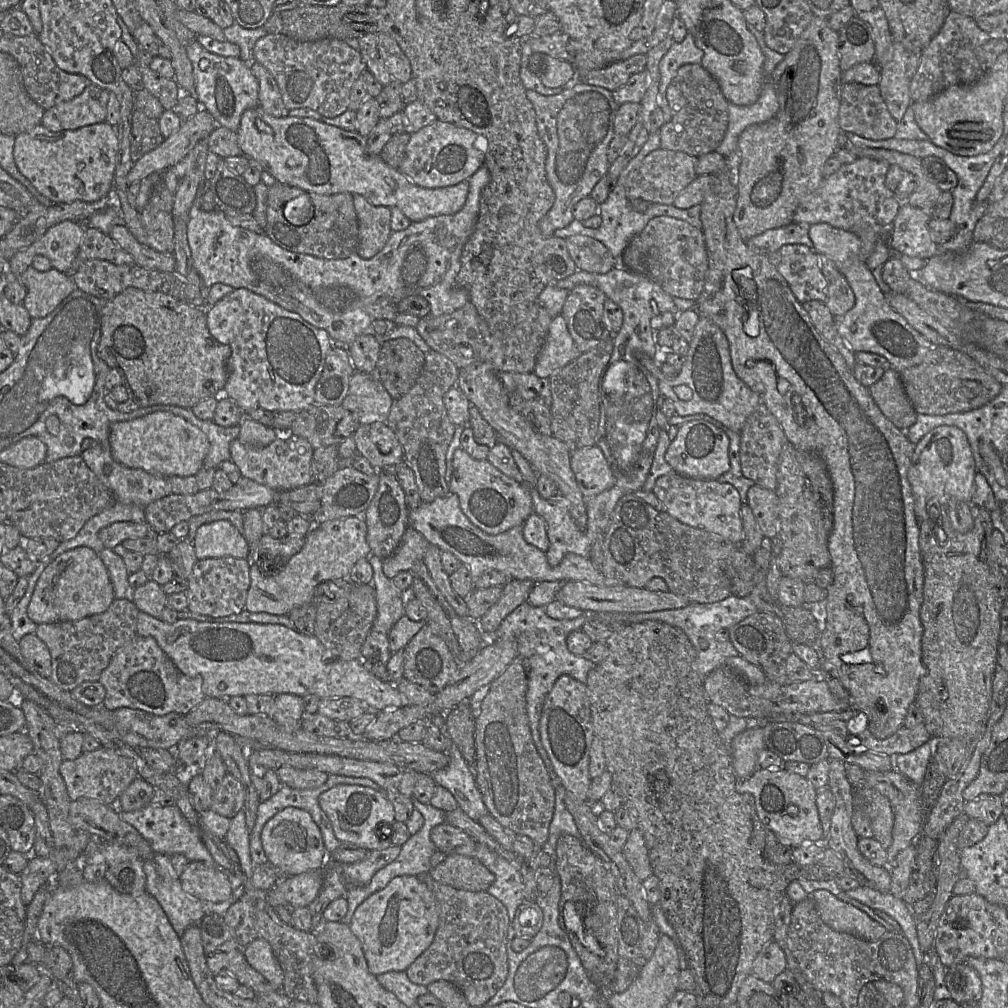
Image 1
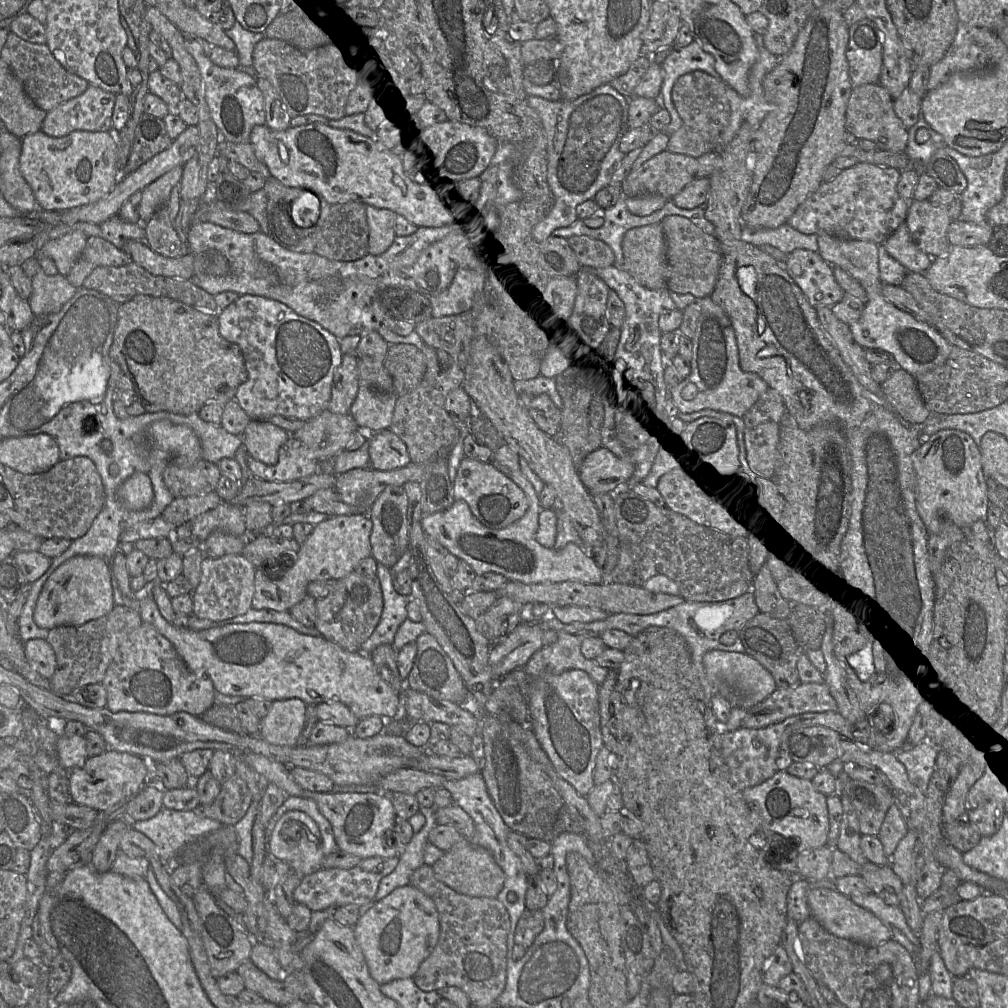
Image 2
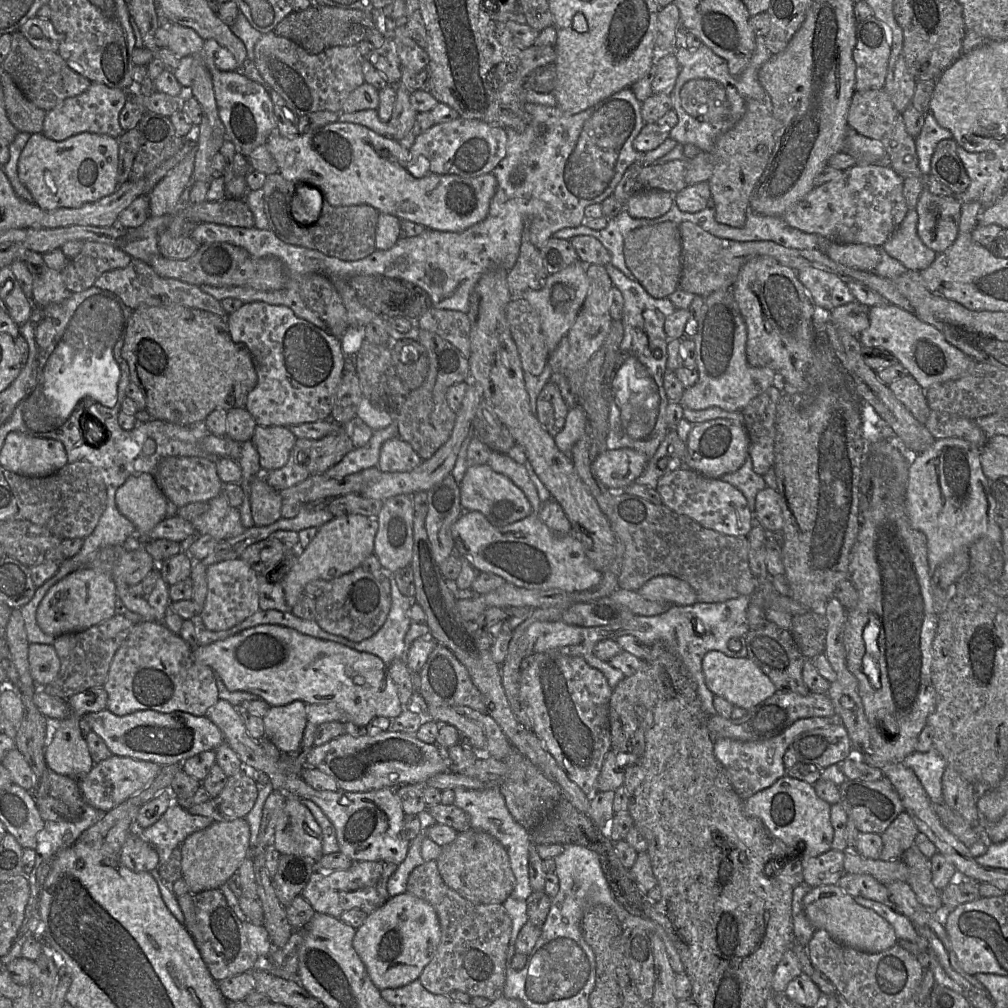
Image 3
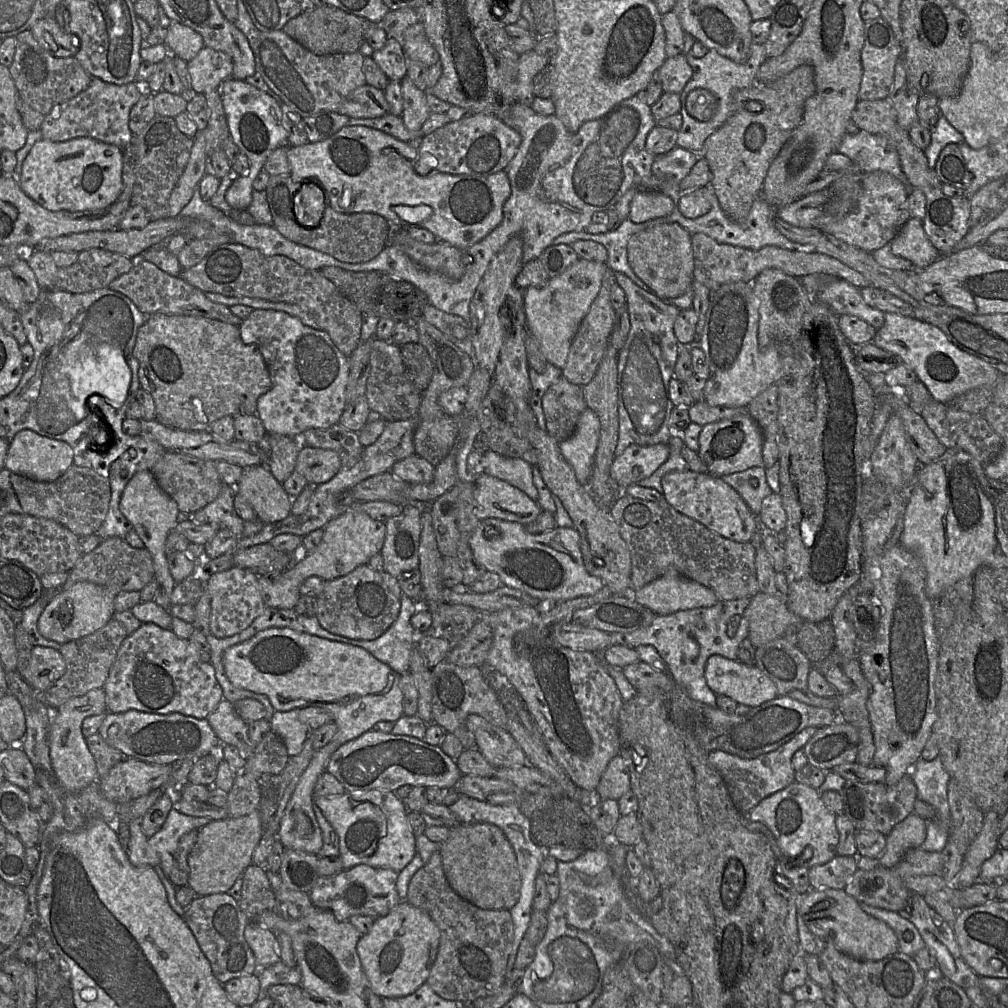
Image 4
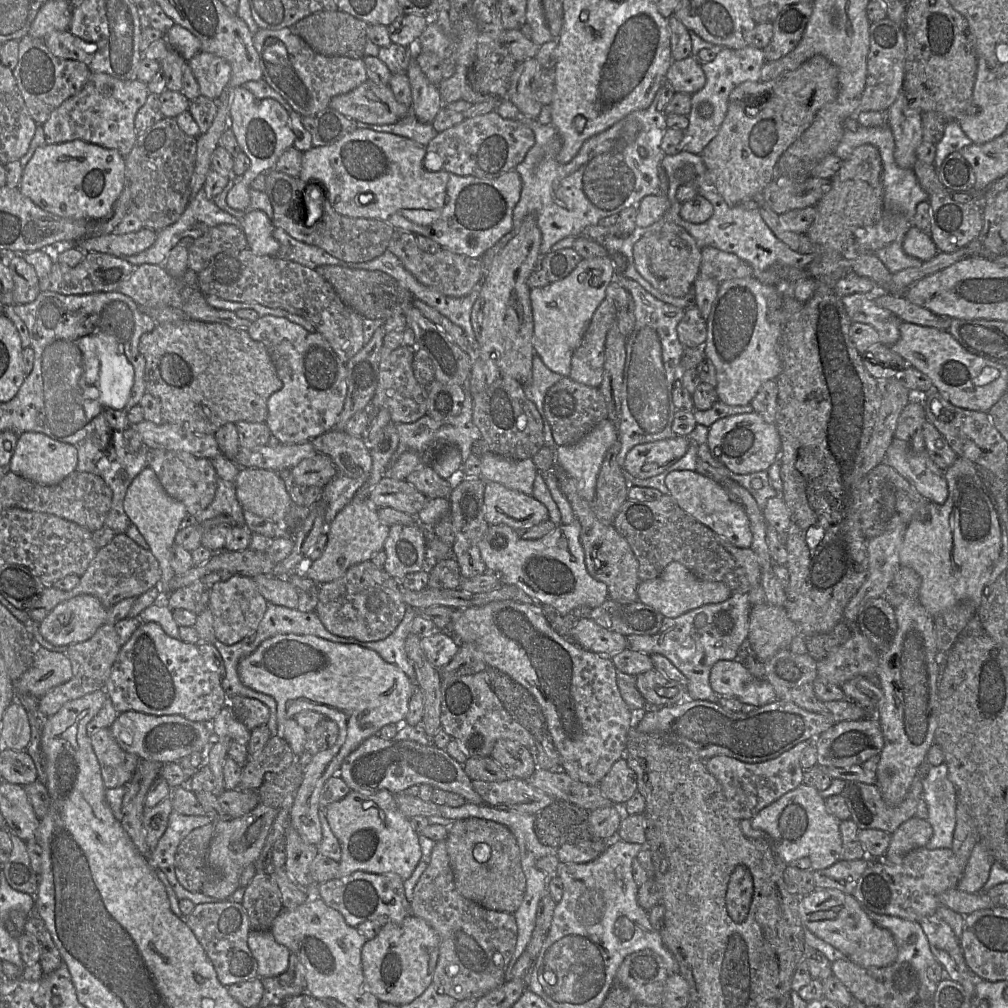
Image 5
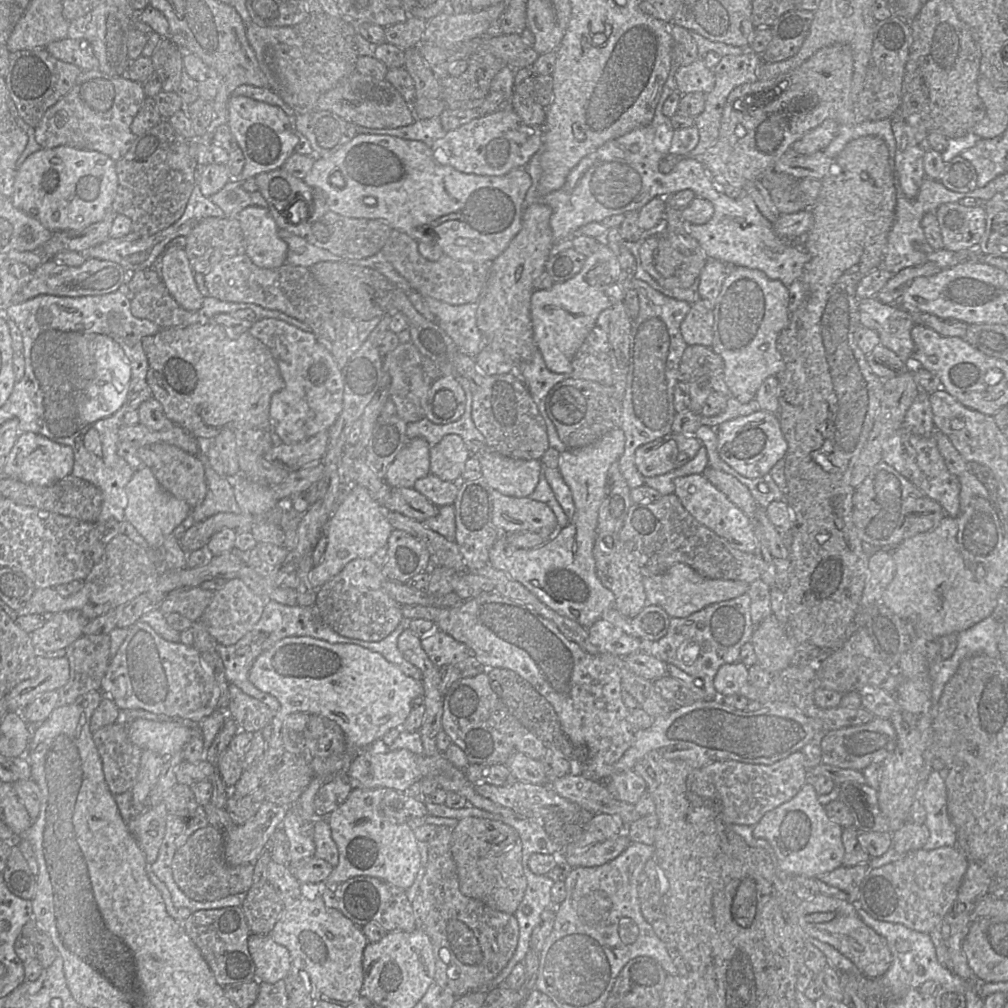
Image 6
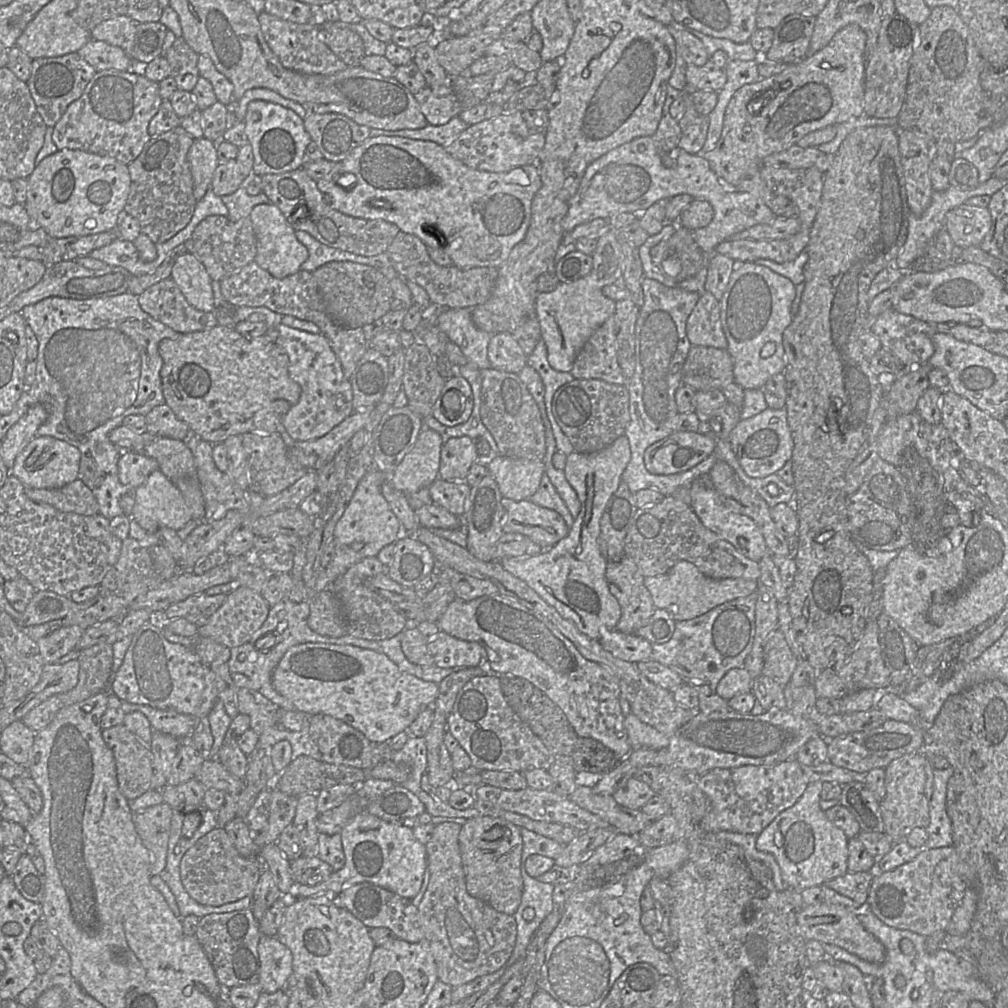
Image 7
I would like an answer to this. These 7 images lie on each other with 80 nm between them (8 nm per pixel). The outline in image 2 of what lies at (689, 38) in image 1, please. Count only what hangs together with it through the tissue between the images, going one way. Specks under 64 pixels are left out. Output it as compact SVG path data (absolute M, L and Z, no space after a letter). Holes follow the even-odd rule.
M695 38L688 46L673 46L669 55L662 62L661 68L663 83L659 101L661 107L666 109L671 116L670 123L666 128L666 133L669 135L682 125L682 119L672 101L672 87L676 80L681 75L695 70L704 71L715 78L720 78L720 76L715 70L714 57L706 53Z

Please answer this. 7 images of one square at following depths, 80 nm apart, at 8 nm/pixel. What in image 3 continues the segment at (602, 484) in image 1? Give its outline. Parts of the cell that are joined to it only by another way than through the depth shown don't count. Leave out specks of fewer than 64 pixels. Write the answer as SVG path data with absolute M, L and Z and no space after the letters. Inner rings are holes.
M631 448L605 450L592 462L593 475L612 491L624 490L643 474L649 458Z

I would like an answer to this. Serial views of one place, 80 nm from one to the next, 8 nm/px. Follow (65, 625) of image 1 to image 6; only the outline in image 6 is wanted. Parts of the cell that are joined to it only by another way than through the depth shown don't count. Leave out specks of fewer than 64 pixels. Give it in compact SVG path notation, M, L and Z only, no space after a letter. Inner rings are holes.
M93 633L77 639L67 647L67 653L65 655L70 663L69 682L59 689L46 692L36 698L24 709L23 716L31 723L40 725L49 718L56 708L74 703L81 695L92 691L101 691L103 679L113 658L110 647L111 638L106 633Z

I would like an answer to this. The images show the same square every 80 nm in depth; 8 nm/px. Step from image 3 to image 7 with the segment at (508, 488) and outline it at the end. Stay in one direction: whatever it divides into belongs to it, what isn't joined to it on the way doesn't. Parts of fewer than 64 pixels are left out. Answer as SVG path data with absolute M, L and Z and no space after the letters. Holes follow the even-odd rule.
M502 497L501 505L503 532L526 535L543 550L551 548L569 533L570 527L558 512L529 499Z

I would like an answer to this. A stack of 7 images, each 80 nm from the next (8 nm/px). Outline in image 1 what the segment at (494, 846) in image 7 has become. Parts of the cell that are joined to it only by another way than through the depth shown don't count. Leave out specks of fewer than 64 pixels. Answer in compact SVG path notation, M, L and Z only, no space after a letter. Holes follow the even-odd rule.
M456 853L447 854L429 874L437 882L473 892L487 891L495 880L495 875L479 860Z

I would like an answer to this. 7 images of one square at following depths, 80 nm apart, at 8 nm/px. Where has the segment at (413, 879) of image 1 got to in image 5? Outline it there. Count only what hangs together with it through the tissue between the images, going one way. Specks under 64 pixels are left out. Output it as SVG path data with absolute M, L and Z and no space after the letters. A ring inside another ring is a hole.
M412 914L401 923L388 923L381 927L379 934L375 938L367 940L362 948L365 990L375 995L380 1002L394 1005L409 1004L422 995L432 984L438 957L438 934L424 919Z

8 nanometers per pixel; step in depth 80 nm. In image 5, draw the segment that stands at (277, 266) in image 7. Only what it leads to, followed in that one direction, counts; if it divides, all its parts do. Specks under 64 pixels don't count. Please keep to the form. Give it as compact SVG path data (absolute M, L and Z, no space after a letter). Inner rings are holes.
M253 210L242 219L238 219L243 225L248 248L257 255L275 257L279 251L279 242L274 238L274 225L265 212Z

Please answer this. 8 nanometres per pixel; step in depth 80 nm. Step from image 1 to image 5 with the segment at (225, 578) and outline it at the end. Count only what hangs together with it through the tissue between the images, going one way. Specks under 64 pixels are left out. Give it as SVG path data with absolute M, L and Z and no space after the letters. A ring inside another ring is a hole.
M232 574L226 581L217 582L210 588L208 608L213 618L214 633L216 638L226 645L236 644L246 636L253 634L267 607L267 600L258 591L253 578L249 576Z

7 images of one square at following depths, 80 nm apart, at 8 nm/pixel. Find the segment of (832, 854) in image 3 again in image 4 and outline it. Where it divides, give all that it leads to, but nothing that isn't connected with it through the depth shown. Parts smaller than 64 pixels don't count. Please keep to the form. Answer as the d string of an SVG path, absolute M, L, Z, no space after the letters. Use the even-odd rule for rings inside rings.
M836 855L825 864L810 867L809 880L812 889L844 890L857 870L856 857Z

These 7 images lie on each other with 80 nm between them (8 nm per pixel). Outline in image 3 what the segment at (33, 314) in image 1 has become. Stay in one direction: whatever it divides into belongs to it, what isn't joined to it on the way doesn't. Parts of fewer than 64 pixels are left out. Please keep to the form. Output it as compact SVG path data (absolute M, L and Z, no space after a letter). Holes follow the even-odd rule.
M29 250L25 263L33 277L33 305L43 307L60 303L72 295L63 281L61 271L50 269L42 254Z

